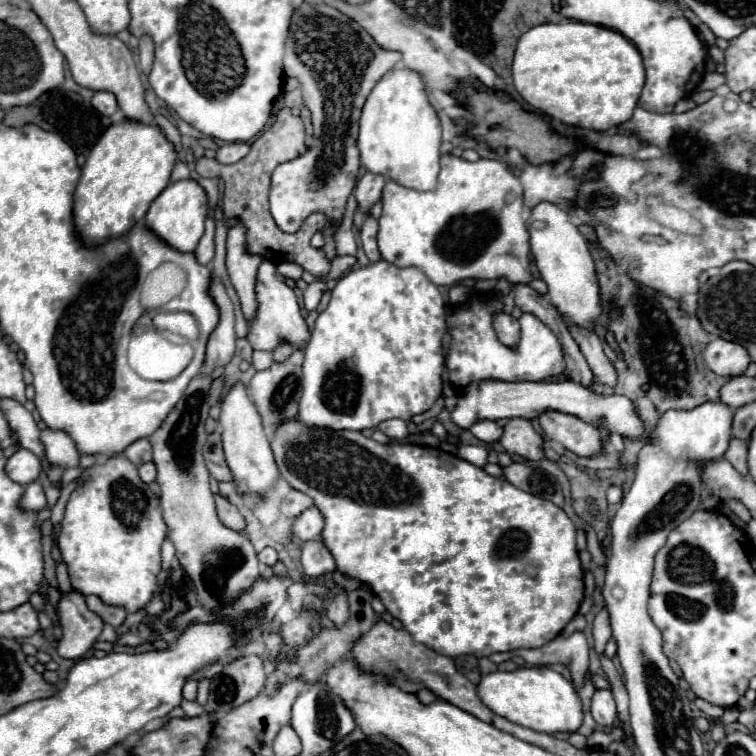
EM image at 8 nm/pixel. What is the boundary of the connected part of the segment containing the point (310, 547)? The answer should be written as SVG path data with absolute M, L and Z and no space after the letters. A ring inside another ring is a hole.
M312 539L306 541L302 547L302 567L304 567L304 575L308 579L322 579L326 573L336 571L332 553L326 549L322 539Z

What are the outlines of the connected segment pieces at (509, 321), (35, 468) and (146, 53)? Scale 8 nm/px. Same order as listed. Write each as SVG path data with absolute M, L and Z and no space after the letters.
M496 313L492 317L492 325L494 325L494 331L498 335L498 339L508 345L508 347L514 347L520 339L520 327L518 327L518 321L514 317L510 317L508 313Z
M18 449L8 461L6 461L6 467L4 467L6 475L20 483L20 485L28 485L32 481L38 479L40 475L40 459L36 455L32 455L28 449Z
M142 35L138 49L140 49L140 67L142 67L142 71L148 75L150 69L152 69L152 59L154 59L152 37L150 37L150 35Z

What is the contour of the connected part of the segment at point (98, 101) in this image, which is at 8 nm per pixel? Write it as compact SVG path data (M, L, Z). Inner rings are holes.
M96 91L94 97L92 97L92 107L96 111L100 111L102 115L114 115L118 111L118 103L116 103L116 97L108 91Z

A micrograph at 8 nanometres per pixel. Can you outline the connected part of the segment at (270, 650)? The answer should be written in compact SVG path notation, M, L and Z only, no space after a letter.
M268 633L268 635L264 635L264 639L266 639L266 657L276 659L278 651L280 651L280 645L282 645L280 635L278 633Z

